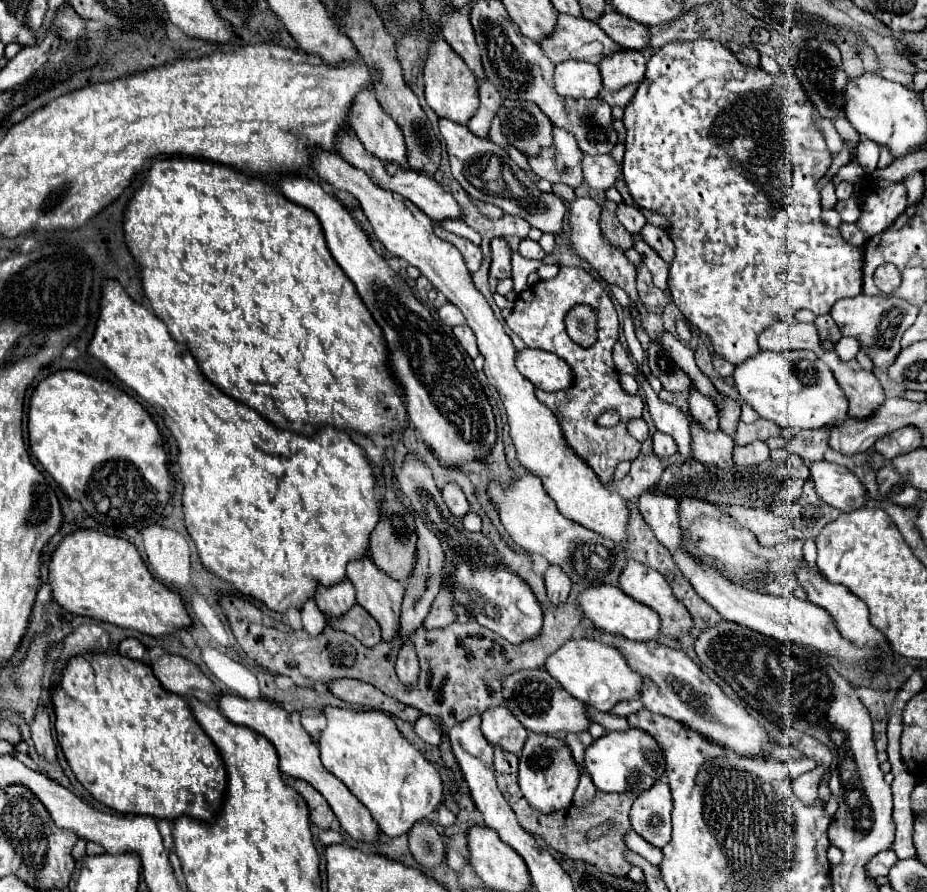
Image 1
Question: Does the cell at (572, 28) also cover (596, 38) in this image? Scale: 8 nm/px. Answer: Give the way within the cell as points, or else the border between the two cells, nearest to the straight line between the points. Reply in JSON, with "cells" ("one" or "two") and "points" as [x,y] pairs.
{"cells":"one","points":[[584,34]]}

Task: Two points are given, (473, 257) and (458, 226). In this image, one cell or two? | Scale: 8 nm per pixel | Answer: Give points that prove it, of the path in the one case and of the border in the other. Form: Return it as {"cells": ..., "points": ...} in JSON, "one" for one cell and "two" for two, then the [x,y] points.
{"cells":"two","points":[[439,223],[440,227],[443,227],[445,230],[467,238],[473,244],[480,246]]}

